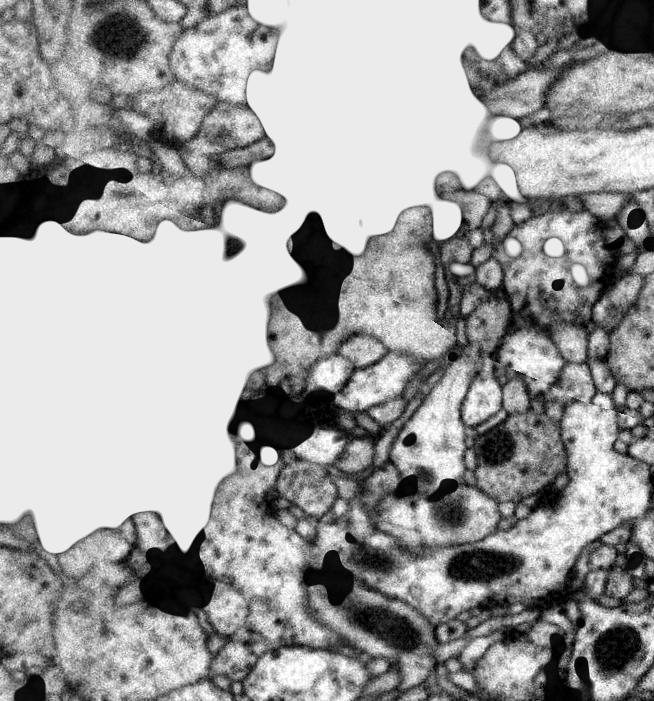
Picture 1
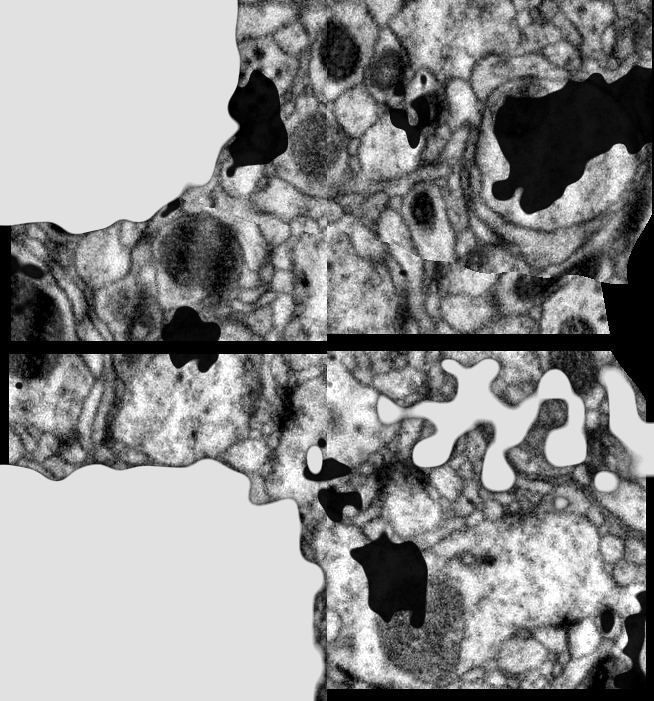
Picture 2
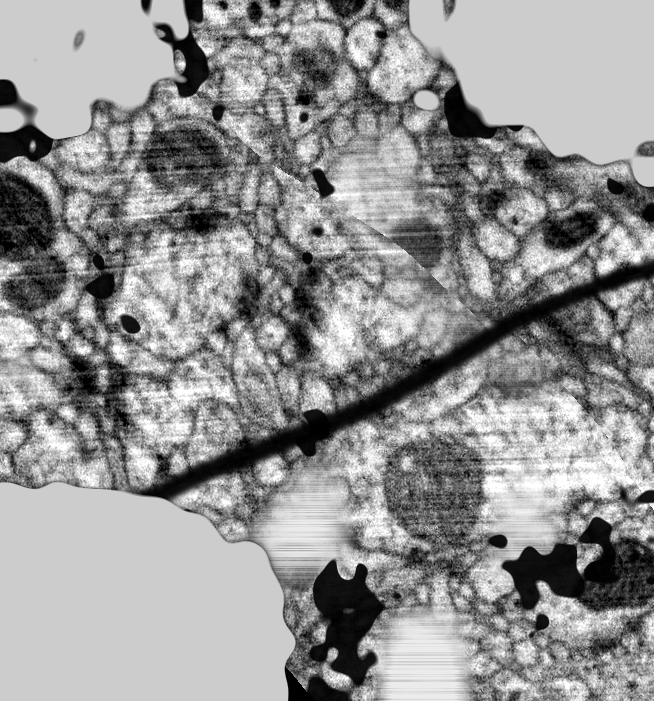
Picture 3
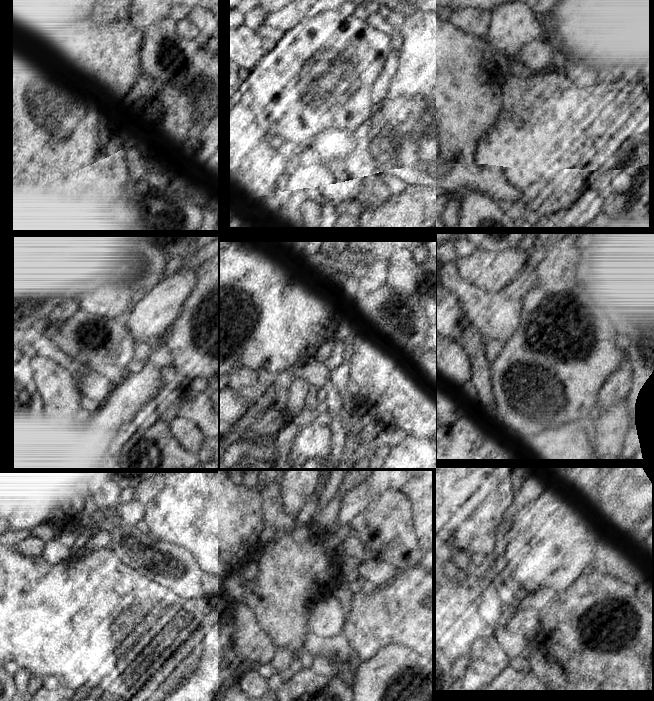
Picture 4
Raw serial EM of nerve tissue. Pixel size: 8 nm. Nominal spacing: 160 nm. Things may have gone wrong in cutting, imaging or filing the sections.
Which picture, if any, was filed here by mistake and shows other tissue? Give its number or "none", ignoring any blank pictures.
1

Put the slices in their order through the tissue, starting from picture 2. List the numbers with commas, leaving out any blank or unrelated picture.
2, 3, 4

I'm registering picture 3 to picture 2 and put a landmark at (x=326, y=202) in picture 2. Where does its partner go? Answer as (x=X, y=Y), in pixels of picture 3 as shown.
(x=326, y=124)

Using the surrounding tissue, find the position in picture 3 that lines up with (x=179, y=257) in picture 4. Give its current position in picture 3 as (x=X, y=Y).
(x=463, y=181)

